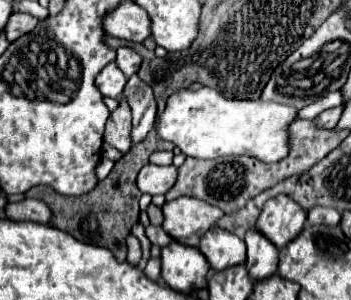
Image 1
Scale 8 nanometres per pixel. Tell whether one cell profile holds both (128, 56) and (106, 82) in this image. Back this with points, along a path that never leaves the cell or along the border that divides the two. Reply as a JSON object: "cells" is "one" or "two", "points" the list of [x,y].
{"cells":"two","points":[[115,61],[115,64],[119,67],[119,70],[121,70],[121,72],[123,72],[123,74],[125,74],[125,76],[128,76],[129,78]]}

